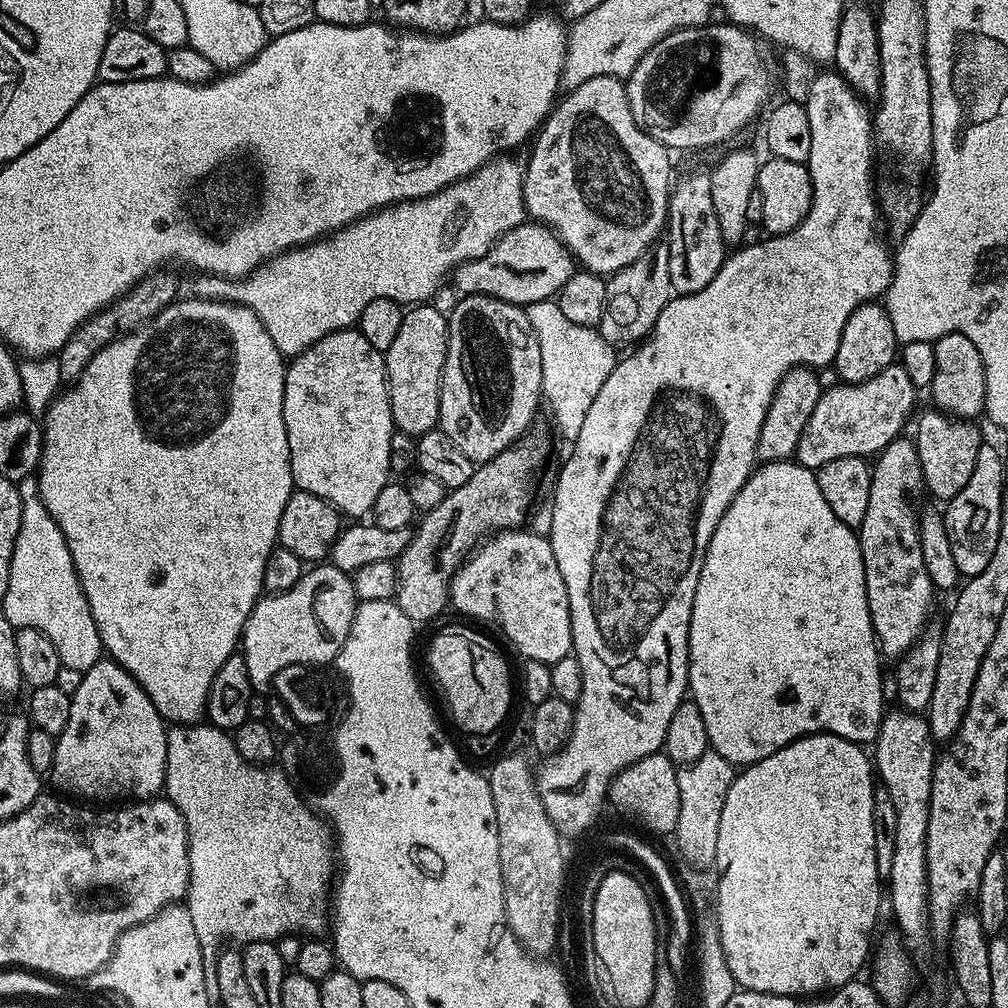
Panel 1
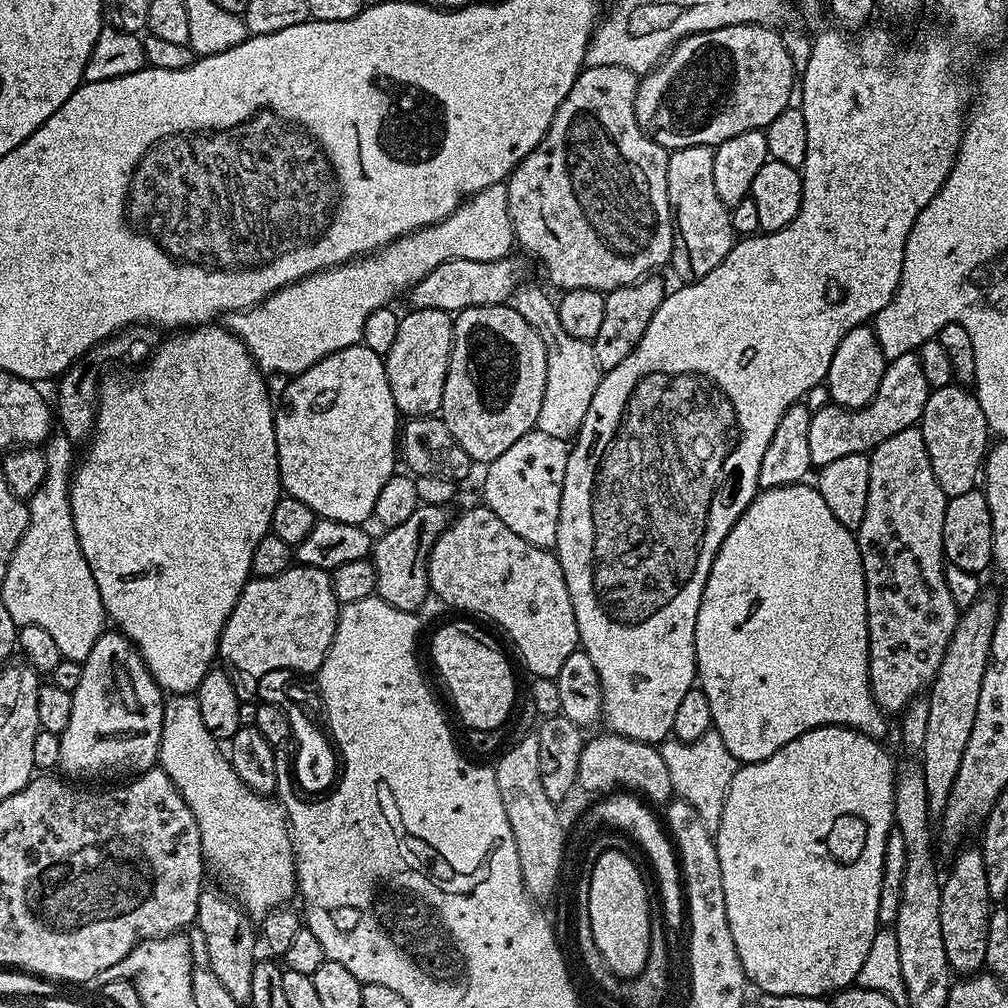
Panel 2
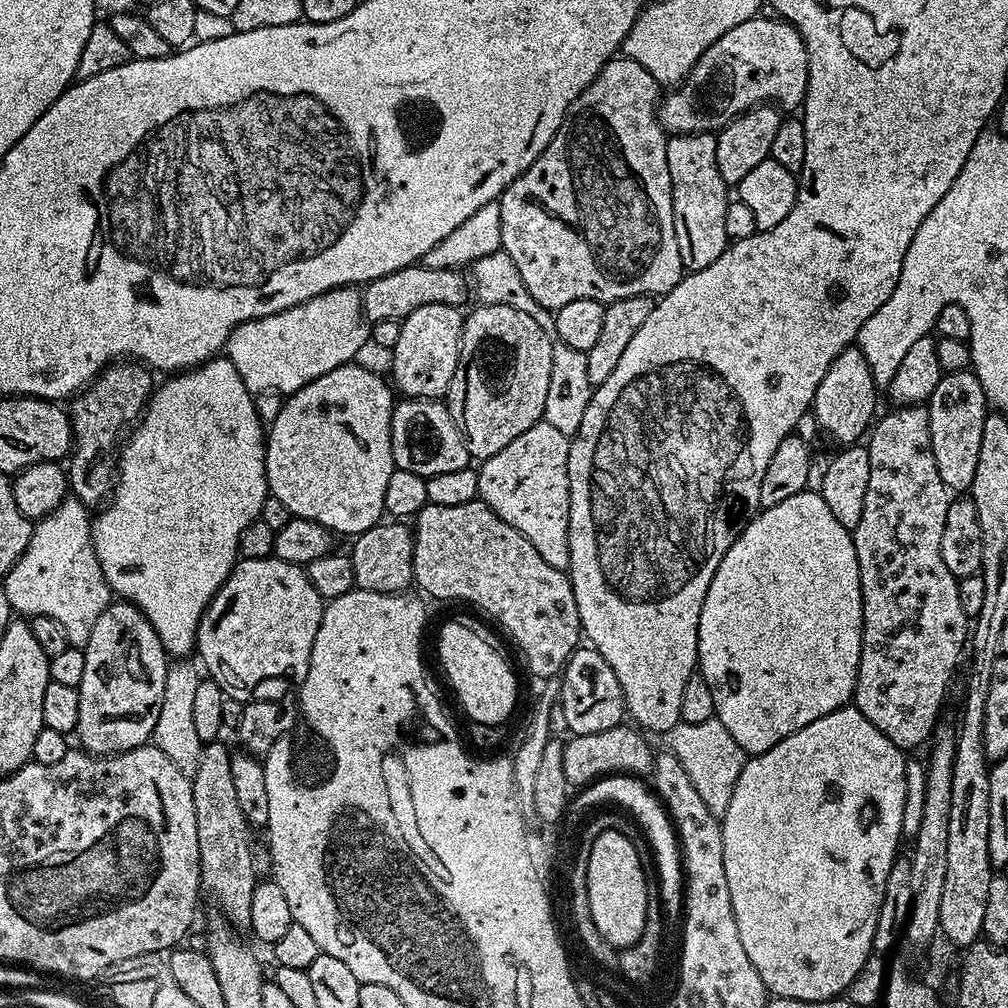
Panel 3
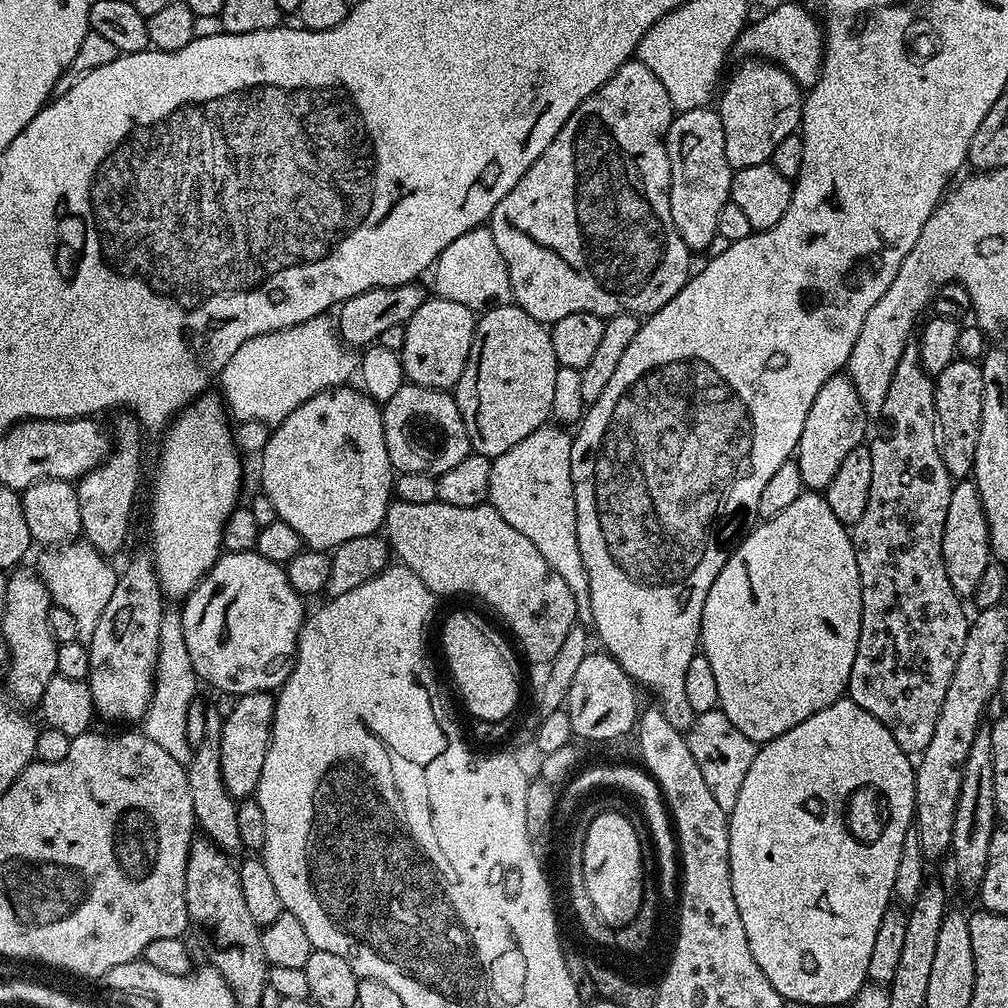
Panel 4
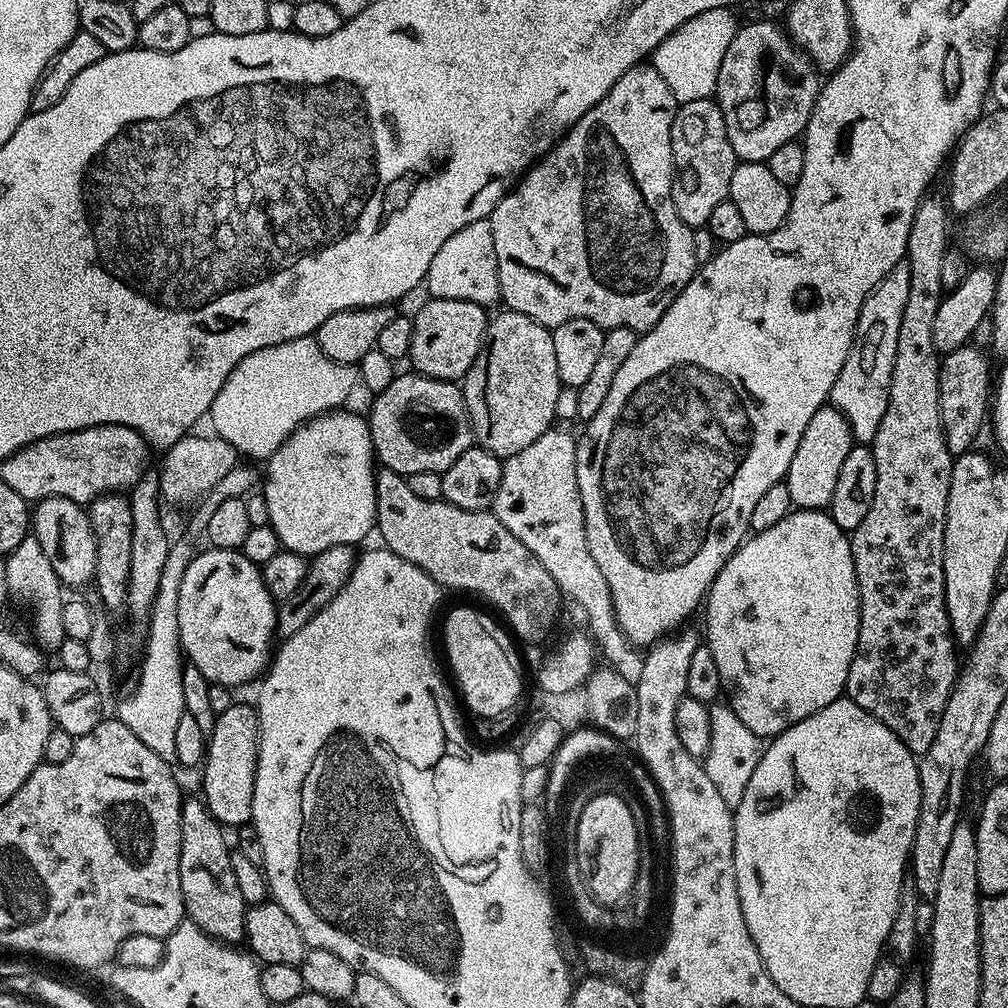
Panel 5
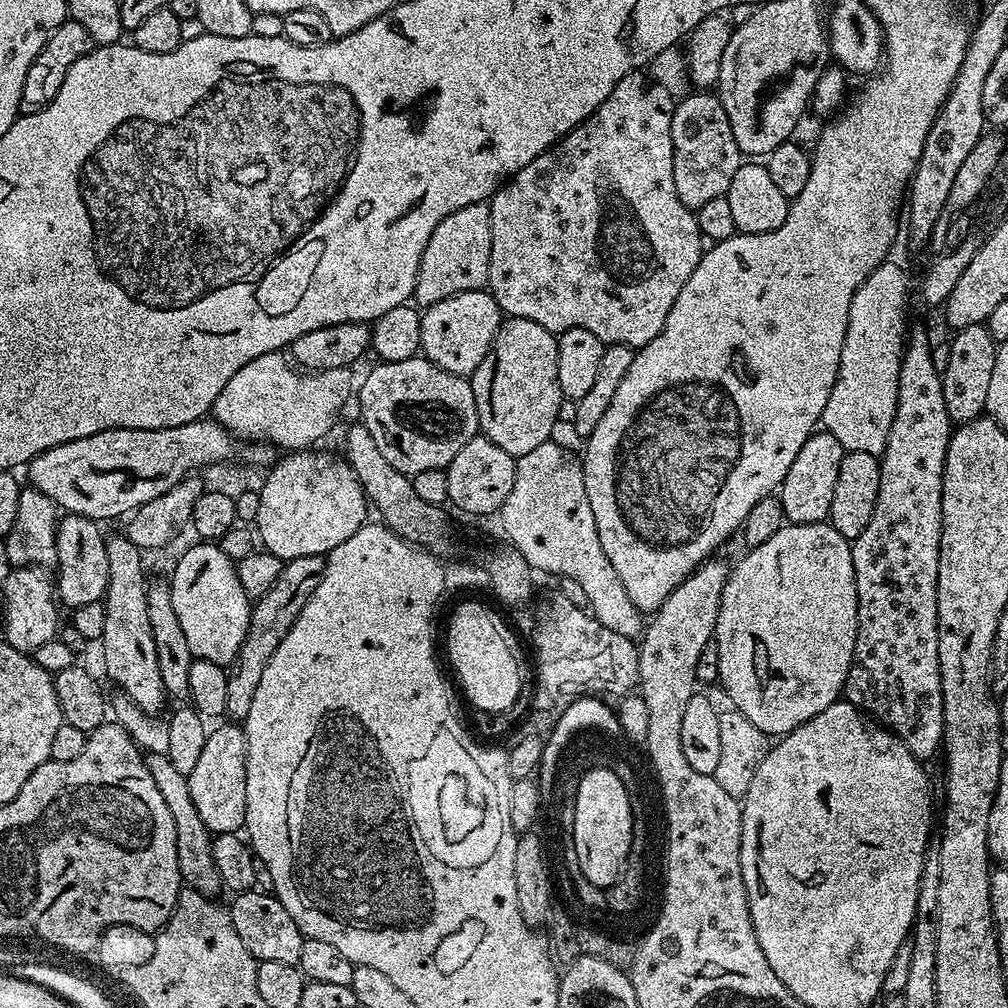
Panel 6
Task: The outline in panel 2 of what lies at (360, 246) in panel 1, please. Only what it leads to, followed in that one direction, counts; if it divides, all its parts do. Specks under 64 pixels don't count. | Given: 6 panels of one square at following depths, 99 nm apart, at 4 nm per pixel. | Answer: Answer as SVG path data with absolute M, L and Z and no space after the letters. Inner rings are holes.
M507 183L495 184L494 186L486 186L486 190L482 190L478 195L473 196L459 204L444 220L439 224L431 224L425 228L419 228L416 232L411 232L405 236L398 237L394 242L390 242L379 252L369 254L367 256L358 256L354 260L348 260L344 264L335 264L332 268L323 268L321 272L310 274L306 278L297 280L295 284L287 284L285 288L278 289L274 294L270 294L261 304L256 304L252 308L245 308L243 312L230 312L223 317L223 327L229 332L236 335L239 340L248 348L248 353L256 360L257 366L265 373L282 371L288 376L297 376L299 372L305 372L310 366L314 366L314 362L318 362L322 358L326 358L330 354L334 354L338 350L342 350L346 346L354 346L361 343L364 339L364 327L366 326L366 318L370 318L370 314L374 314L374 310L391 305L392 299L396 295L407 293L422 278L426 278L426 274L430 274L430 270L434 270L438 266L442 266L442 262L450 262L454 258L470 258L478 262L490 262L491 260L503 260L509 255L508 252L514 248L514 237L512 235L512 219L510 218L510 210L508 209L508 186Z

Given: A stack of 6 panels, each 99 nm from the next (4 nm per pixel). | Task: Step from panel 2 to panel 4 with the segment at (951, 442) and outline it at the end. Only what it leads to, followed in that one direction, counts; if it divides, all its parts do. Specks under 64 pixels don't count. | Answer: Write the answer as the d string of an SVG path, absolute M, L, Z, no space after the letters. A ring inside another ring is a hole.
M957 358L934 377L934 383L936 441L942 462L952 477L971 477L978 443L978 422L982 422L982 370L977 361Z

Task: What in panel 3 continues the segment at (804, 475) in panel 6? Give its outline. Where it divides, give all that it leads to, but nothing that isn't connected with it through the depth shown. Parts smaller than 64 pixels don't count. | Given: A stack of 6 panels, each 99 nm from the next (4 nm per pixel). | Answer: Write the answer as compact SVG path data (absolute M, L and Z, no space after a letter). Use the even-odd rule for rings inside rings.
M849 346L840 351L838 358L834 358L834 362L830 362L822 382L818 382L818 390L812 399L810 412L811 415L816 415L817 426L830 439L837 440L837 445L852 446L859 441L856 439L860 435L863 437L869 431L877 415L876 395L878 395L878 389L872 383L872 375L864 355L859 348Z

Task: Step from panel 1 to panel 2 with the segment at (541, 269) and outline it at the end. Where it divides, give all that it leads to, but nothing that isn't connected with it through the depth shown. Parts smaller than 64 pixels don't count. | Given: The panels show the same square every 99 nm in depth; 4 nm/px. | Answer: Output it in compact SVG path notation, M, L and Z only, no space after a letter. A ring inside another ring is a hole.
M454 258L450 262L442 262L426 278L422 278L408 289L406 299L412 308L433 308L449 314L455 314L474 306L490 306L511 301L512 293L521 283L522 277L516 269L512 258L478 262L470 258Z

